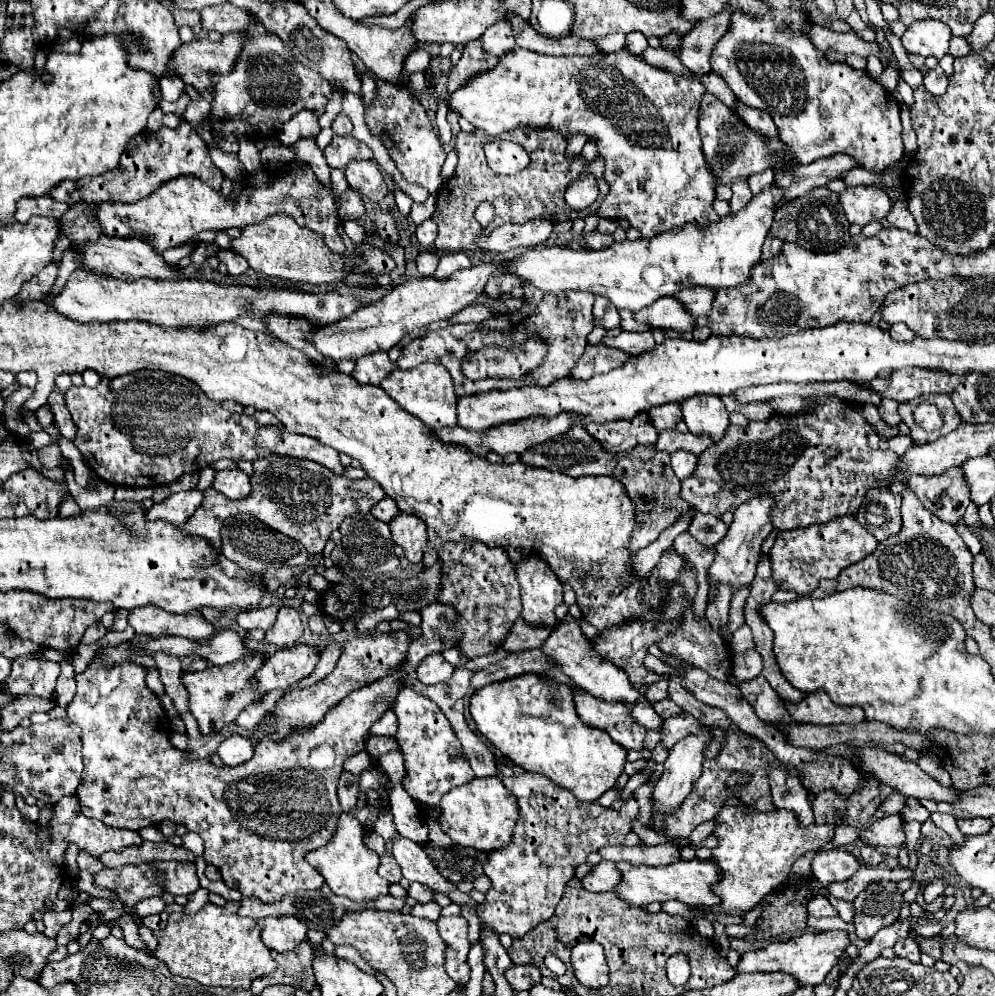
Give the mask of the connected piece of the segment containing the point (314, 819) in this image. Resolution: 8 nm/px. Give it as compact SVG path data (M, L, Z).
M94 658L88 668L76 676L76 684L78 684L78 692L72 700L72 704L66 708L68 710L68 722L72 724L78 724L82 728L82 754L84 754L84 772L82 772L82 780L80 780L80 786L78 786L78 800L80 800L80 810L84 812L84 816L88 818L94 818L94 820L100 820L108 826L114 826L114 828L128 828L128 830L140 830L140 828L146 828L146 826L152 826L152 824L158 824L162 820L172 820L174 824L182 824L186 826L190 832L196 832L202 840L204 840L204 860L208 864L214 864L220 874L222 874L222 880L228 888L236 888L240 890L242 896L252 896L252 898L258 898L262 902L276 902L280 900L284 894L288 892L296 892L296 890L302 890L302 888L320 888L324 884L324 878L320 876L320 872L316 872L312 866L306 864L304 860L304 854L310 852L310 850L316 850L324 844L328 844L338 828L338 816L342 812L340 808L340 802L338 802L338 796L336 796L336 786L338 786L338 778L342 774L342 764L344 760L352 758L354 754L362 752L366 748L366 742L370 738L370 728L376 720L380 720L380 716L392 708L392 702L396 698L396 694L404 688L404 684L400 684L400 680L396 680L396 676L384 676L384 680L376 680L376 684L370 684L368 688L358 688L356 692L352 692L352 696L346 696L344 700L340 700L340 704L336 704L336 708L332 708L324 720L312 728L300 728L300 730L294 730L290 732L288 736L284 738L266 738L262 740L260 744L256 744L256 752L254 756L244 762L244 764L238 764L238 766L216 766L212 764L208 758L192 758L188 752L182 752L178 748L174 748L170 744L170 732L168 732L168 718L166 718L166 712L160 704L160 698L148 688L146 684L146 674L148 674L148 668L144 666L138 666L134 662L126 662L126 664L118 664L114 668L104 668L98 658Z

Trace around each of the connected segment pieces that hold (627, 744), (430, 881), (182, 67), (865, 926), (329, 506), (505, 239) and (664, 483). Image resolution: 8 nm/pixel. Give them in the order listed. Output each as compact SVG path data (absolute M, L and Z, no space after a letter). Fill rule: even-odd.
M578 686L572 688L572 694L576 712L584 724L606 730L612 740L622 744L626 750L644 750L646 732L632 720L632 708L620 702L608 704Z
M396 836L394 858L402 868L402 876L408 878L410 882L422 882L432 892L448 896L458 906L472 906L474 910L478 908L478 902L474 902L468 894L460 892L454 884L448 884L448 880L444 880L436 872L432 860L426 856L424 848L418 846L416 842L412 842L408 838L402 838L402 836Z
M230 32L222 38L222 42L210 42L210 40L196 40L182 44L172 58L172 64L168 64L170 70L174 70L186 84L192 84L204 100L212 102L212 74L228 74L232 70L232 64L236 64L236 56L240 56L244 44L248 42L246 32Z
M894 882L870 884L854 900L856 936L870 940L880 928L890 926L902 908L902 892Z
M270 454L268 458L256 460L254 464L254 474L250 478L252 482L252 494L244 500L228 500L222 498L220 492L216 492L214 488L204 490L204 504L194 512L194 516L182 526L182 532L190 534L190 536L202 536L206 538L214 548L220 550L220 528L222 522L232 516L232 514L242 514L248 512L254 518L258 518L260 522L264 522L268 528L274 528L294 540L298 540L300 544L304 544L304 548L308 550L308 554L320 554L330 538L330 534L334 530L338 530L340 522L344 520L344 516L354 514L354 512L368 512L380 498L384 498L384 490L380 488L380 484L376 484L372 478L364 478L364 480L350 480L344 476L336 476L332 470L310 462L310 460L300 460L300 458L288 458L288 456L278 456L278 454Z
M530 220L528 224L502 224L490 236L478 238L478 250L482 252L510 252L516 248L536 248L552 234L550 220Z
M658 452L648 462L642 462L638 458L620 458L614 468L614 476L626 486L628 496L632 496L632 500L636 502L638 524L630 542L630 548L634 550L652 544L660 536L660 532L664 532L664 528L670 528L676 520L680 520L680 516L690 512L688 502L680 496L680 480L676 480L676 474L672 472L670 456L666 456L664 452Z

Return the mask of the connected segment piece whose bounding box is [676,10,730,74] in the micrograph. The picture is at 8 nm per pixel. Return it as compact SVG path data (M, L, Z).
M724 10L712 18L700 20L686 36L682 36L680 48L676 48L676 56L680 62L696 72L696 74L706 74L710 72L708 56L712 54L712 48L716 46L716 40L724 36L730 24L730 12Z

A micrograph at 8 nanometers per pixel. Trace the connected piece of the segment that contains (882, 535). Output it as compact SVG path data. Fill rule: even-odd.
M868 490L864 504L856 514L856 520L866 528L878 542L894 536L902 528L900 518L902 496L892 494L890 490Z

